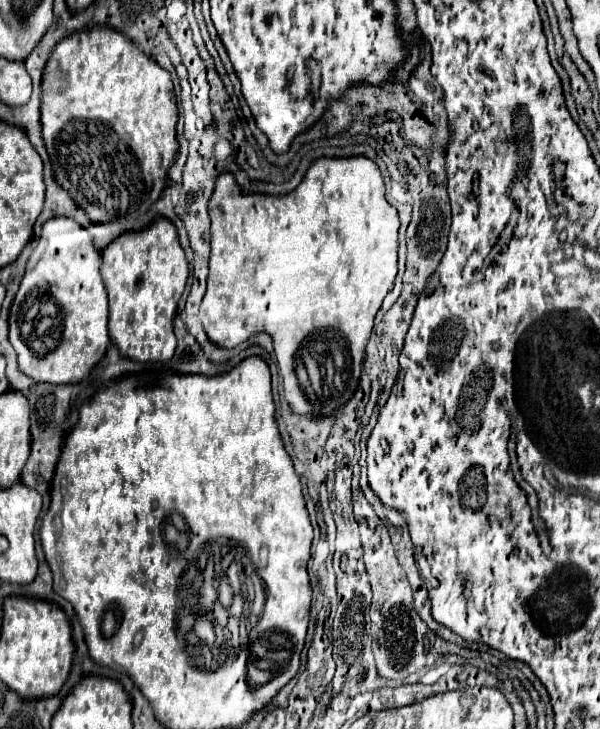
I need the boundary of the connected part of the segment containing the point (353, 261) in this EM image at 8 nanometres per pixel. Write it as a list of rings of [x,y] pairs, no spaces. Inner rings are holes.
[[[365,156],[321,158],[311,164],[301,186],[287,196],[241,194],[235,178],[221,174],[209,200],[209,216],[209,276],[199,310],[209,340],[219,348],[237,348],[255,334],[269,334],[291,412],[313,418],[333,416],[357,390],[375,314],[397,276],[399,214],[385,198],[377,164]]]

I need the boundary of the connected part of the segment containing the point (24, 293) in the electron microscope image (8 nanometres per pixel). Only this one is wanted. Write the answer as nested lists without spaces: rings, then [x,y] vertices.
[[[65,216],[51,218],[43,224],[39,244],[27,262],[25,276],[9,312],[9,340],[17,352],[19,370],[25,376],[49,384],[75,384],[81,382],[105,356],[109,346],[109,306],[99,266],[101,254],[95,250],[91,234],[83,226]]]

